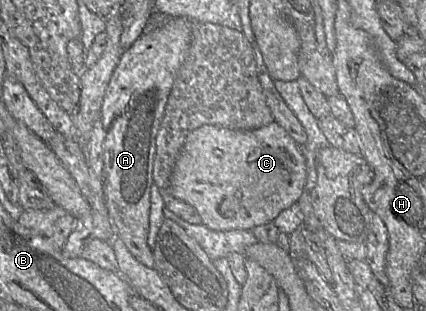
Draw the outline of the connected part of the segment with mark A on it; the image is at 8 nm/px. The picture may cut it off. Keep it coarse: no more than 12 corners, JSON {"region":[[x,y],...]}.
{"region":[[191,20],[125,50],[101,108],[105,205],[147,243],[156,137]]}

